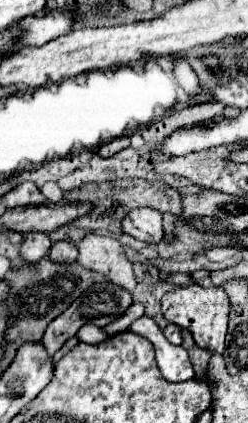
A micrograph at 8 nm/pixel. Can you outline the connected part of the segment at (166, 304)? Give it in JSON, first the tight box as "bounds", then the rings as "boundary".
{"bounds":[161,284,229,354],"boundary":[[[199,284],[191,286],[179,286],[171,292],[167,292],[161,300],[161,310],[165,318],[171,324],[177,324],[179,328],[185,328],[193,334],[195,342],[199,348],[211,352],[211,354],[221,354],[225,350],[225,334],[227,334],[227,314],[229,314],[229,298],[223,288],[211,286],[203,288]]]}

